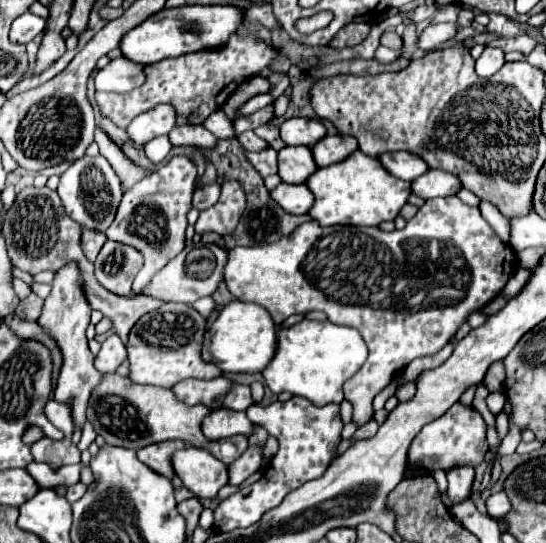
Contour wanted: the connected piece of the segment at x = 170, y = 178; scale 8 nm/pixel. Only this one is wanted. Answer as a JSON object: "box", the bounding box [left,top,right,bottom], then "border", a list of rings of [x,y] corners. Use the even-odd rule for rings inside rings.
{"box":[105,156,195,292],"border":[[[175,156],[157,172],[143,178],[123,194],[117,216],[105,234],[109,240],[135,246],[145,256],[145,264],[133,282],[133,292],[139,292],[141,286],[145,286],[157,270],[161,270],[171,258],[175,258],[185,248],[187,212],[191,208],[195,176],[195,164],[185,156]]]}

